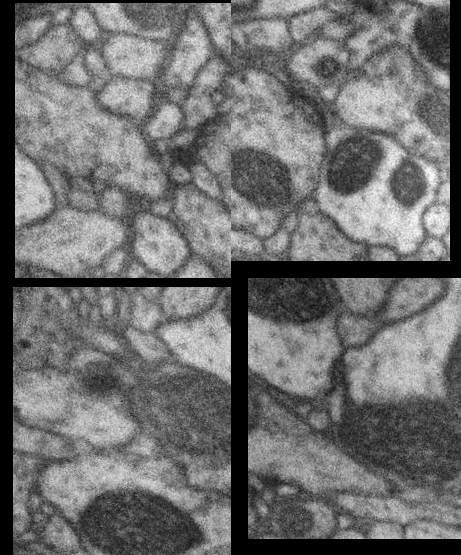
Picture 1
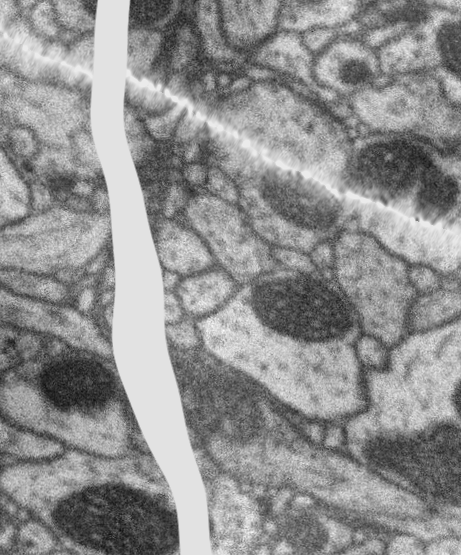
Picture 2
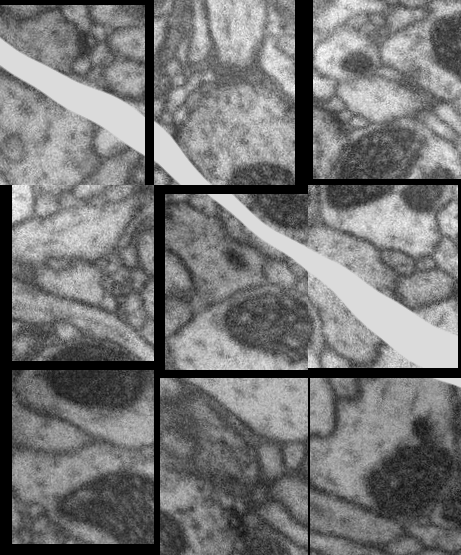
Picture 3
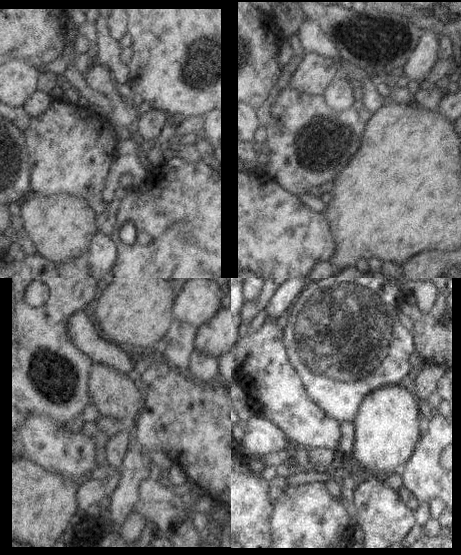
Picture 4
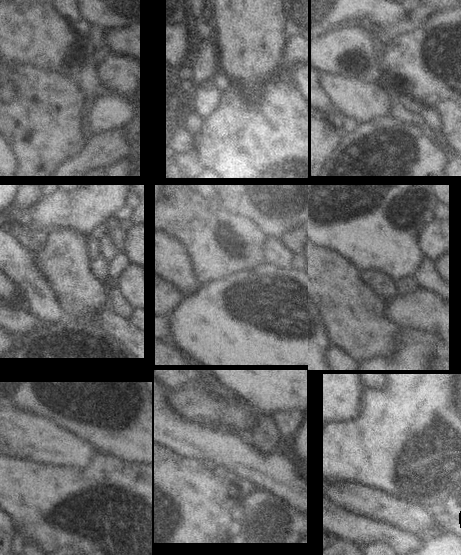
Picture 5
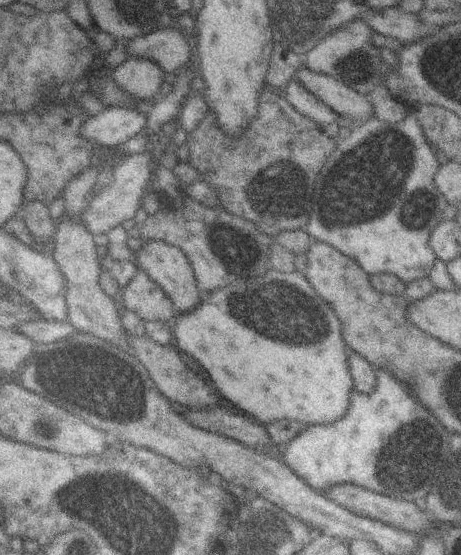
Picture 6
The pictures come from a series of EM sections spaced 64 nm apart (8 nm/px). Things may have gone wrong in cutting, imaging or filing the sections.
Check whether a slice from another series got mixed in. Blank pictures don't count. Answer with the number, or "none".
4

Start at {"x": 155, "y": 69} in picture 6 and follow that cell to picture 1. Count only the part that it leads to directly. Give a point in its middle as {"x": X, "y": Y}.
{"x": 133, "y": 99}

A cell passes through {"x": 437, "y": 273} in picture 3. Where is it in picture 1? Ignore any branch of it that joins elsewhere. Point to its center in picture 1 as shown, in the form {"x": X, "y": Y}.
{"x": 410, "y": 296}

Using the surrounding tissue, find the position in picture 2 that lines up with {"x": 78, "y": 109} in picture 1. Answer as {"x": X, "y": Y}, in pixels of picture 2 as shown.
{"x": 54, "y": 113}

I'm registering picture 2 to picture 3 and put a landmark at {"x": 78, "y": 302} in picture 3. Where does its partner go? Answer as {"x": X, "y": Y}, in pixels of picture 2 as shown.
{"x": 64, "y": 307}

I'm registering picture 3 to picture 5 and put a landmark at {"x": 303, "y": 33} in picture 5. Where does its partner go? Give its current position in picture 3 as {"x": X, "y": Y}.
{"x": 281, "y": 36}

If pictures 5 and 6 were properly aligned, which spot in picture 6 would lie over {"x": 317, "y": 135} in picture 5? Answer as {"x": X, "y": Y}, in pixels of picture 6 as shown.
{"x": 314, "y": 145}

